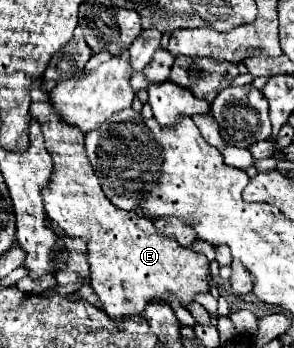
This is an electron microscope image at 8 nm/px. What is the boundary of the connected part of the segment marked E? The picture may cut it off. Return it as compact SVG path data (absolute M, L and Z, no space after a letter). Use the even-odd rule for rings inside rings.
M36 80L30 86L30 96L32 96L32 118L40 124L40 130L44 134L46 150L50 152L54 160L54 172L52 172L52 184L44 192L44 208L46 214L52 222L56 222L70 238L82 238L88 246L88 262L90 262L90 286L96 292L98 300L102 302L104 312L110 316L112 322L122 324L126 316L132 314L142 314L146 306L152 300L162 300L168 302L170 296L178 298L182 306L192 304L196 294L210 292L208 284L208 258L204 254L194 252L192 248L180 246L176 240L162 238L162 234L156 232L154 224L150 218L138 218L134 212L126 212L116 208L102 192L98 178L94 176L92 164L86 158L84 152L84 134L78 132L78 128L70 128L70 124L58 124L54 120L54 112L50 112L50 106L46 104L48 92L40 88L42 80Z

